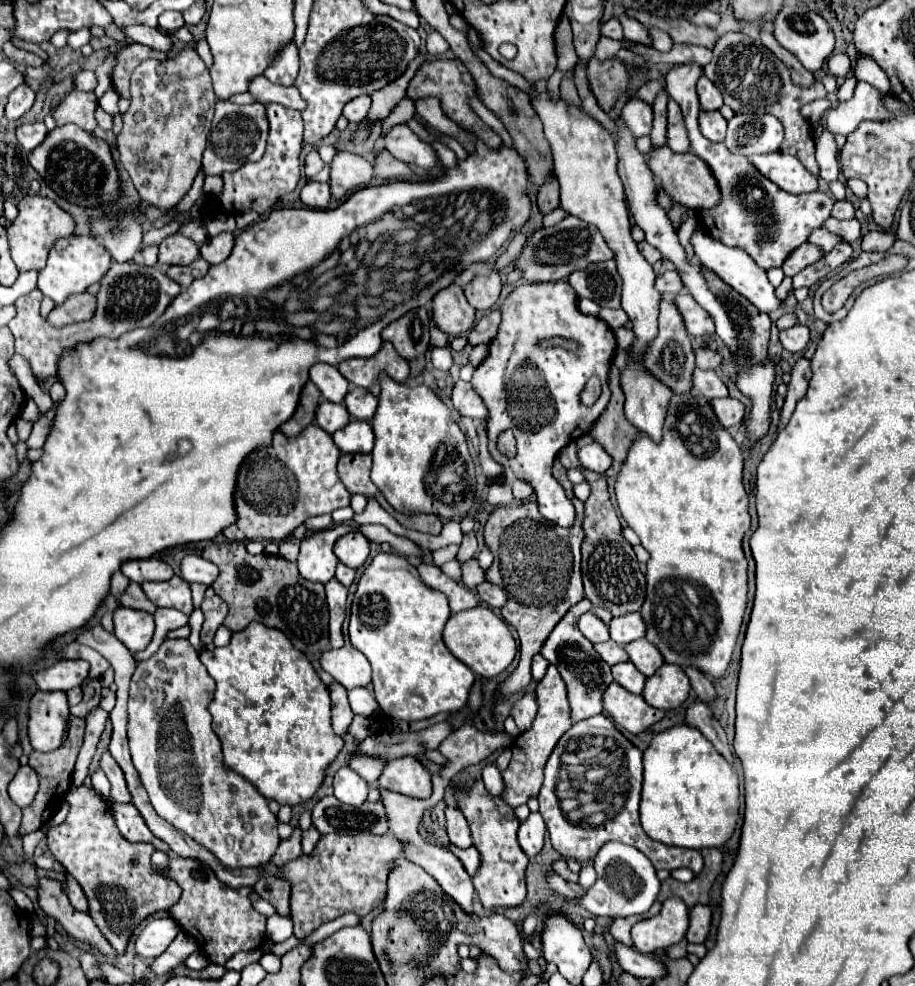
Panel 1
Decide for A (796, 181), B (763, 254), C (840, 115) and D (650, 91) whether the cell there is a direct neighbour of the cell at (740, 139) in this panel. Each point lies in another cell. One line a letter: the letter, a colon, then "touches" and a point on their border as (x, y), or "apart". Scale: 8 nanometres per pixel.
A: touches (764, 153)
B: touches (734, 153)
C: apart
D: apart

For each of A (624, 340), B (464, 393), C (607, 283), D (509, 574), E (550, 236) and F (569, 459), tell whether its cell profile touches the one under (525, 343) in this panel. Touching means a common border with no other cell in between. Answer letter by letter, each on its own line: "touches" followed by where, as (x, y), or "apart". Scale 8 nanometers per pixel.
A: touches (614, 338)
B: touches (481, 398)
C: touches (573, 288)
D: touches (565, 494)
E: touches (545, 281)
F: touches (564, 447)

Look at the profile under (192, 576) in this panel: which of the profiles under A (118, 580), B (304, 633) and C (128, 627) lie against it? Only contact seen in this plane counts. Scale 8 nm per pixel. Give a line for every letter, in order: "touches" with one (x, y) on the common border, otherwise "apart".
A: apart
B: touches (215, 566)
C: apart

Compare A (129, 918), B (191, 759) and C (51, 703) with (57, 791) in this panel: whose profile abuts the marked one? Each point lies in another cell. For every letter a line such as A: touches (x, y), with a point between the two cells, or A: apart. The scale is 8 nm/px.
A: touches (66, 794)
B: apart
C: touches (62, 742)

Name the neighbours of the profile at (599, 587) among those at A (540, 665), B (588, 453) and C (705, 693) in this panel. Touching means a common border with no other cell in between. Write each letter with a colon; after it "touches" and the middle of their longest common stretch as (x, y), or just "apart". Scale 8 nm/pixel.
A: apart
B: touches (595, 471)
C: apart

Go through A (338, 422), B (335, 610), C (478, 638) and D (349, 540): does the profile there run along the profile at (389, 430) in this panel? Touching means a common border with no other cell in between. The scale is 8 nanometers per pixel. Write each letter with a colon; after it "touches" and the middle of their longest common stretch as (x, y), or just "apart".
A: apart
B: apart
C: apart
D: apart

